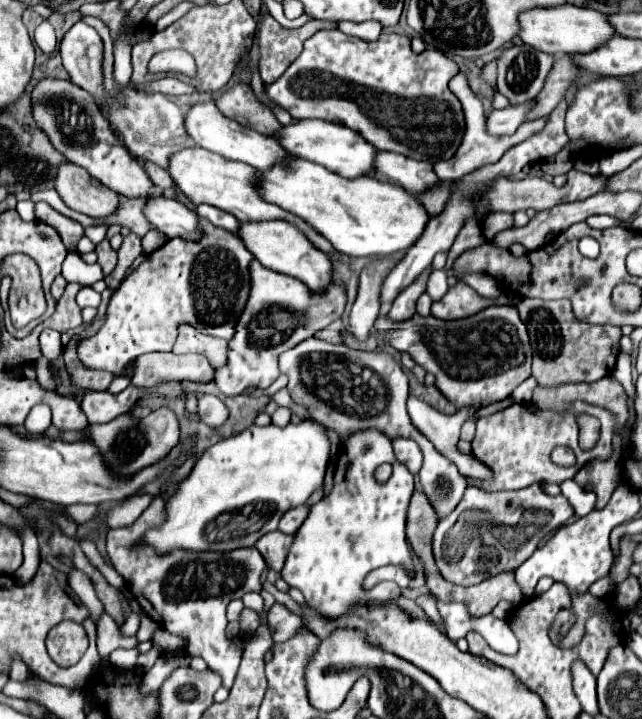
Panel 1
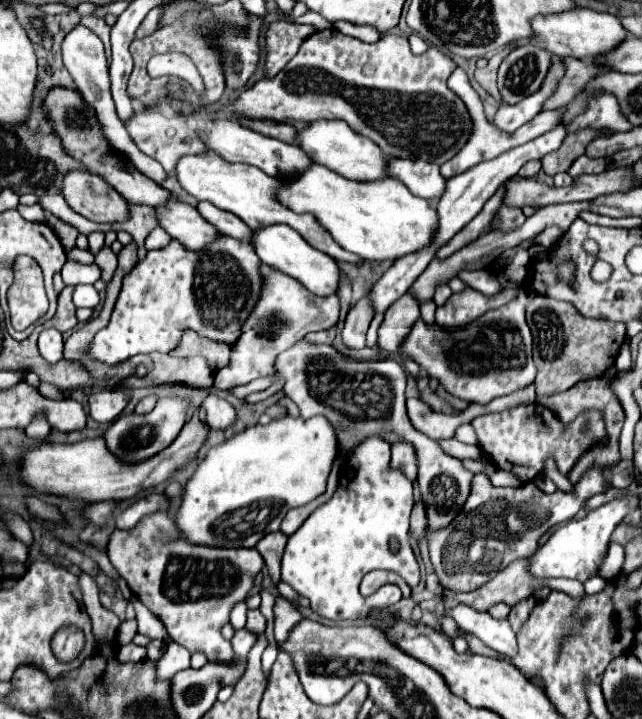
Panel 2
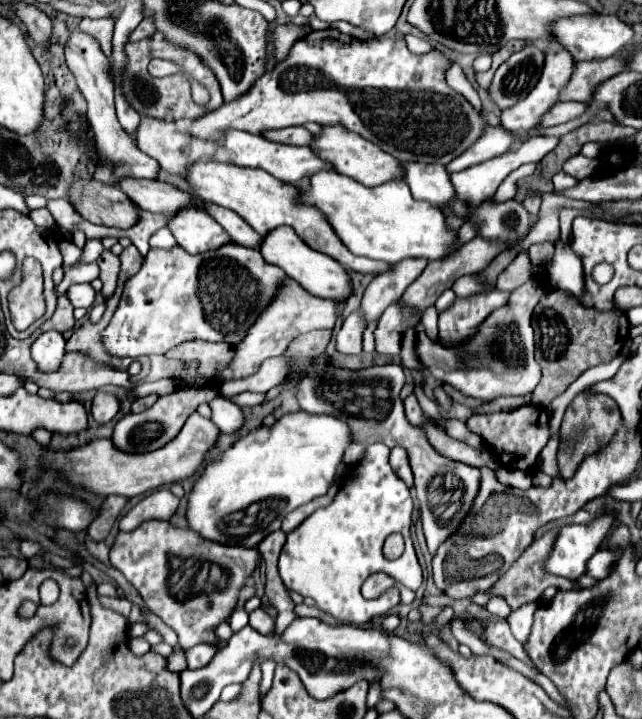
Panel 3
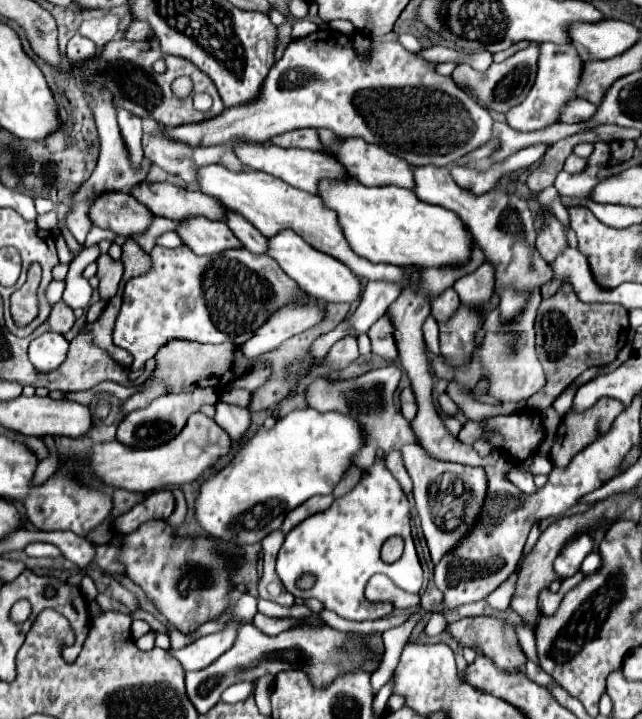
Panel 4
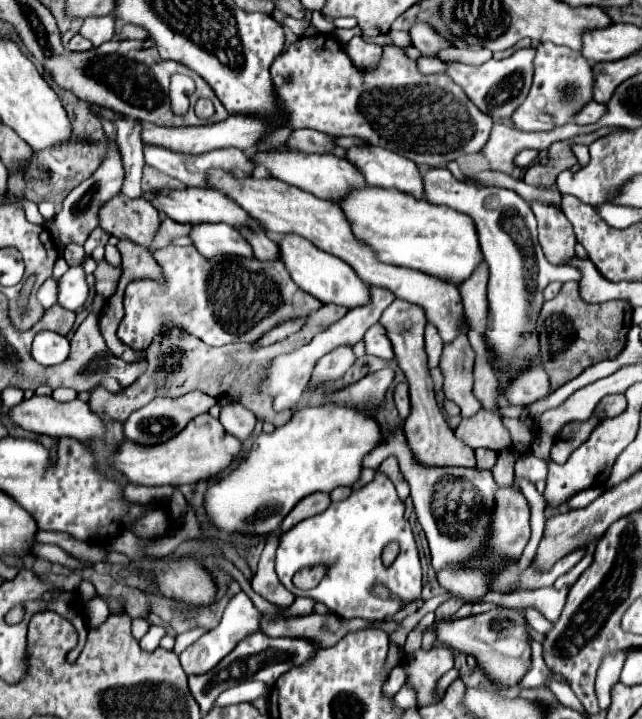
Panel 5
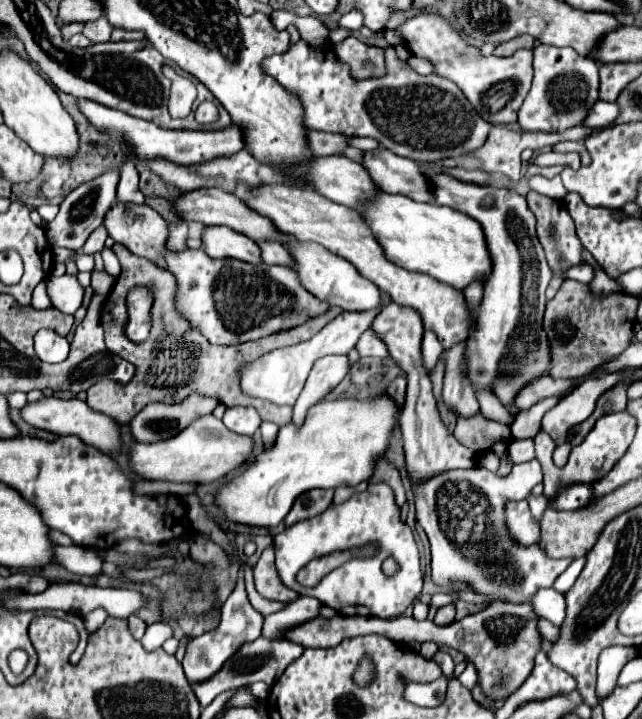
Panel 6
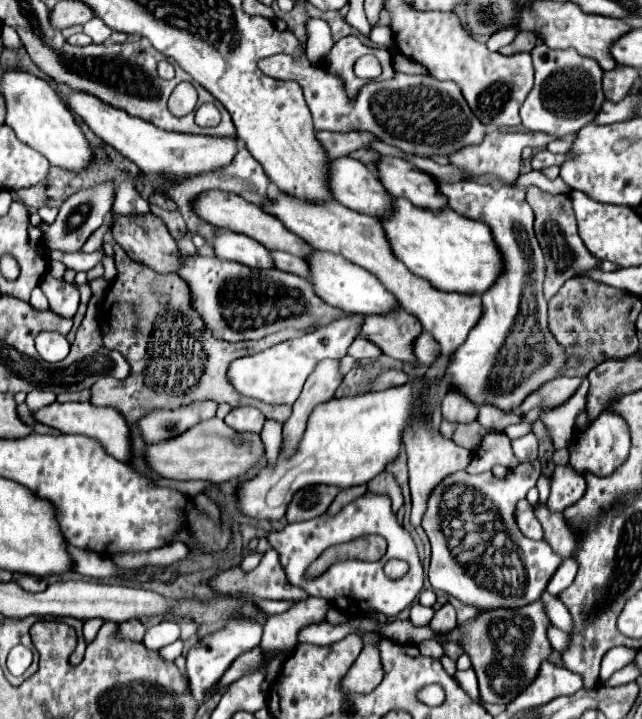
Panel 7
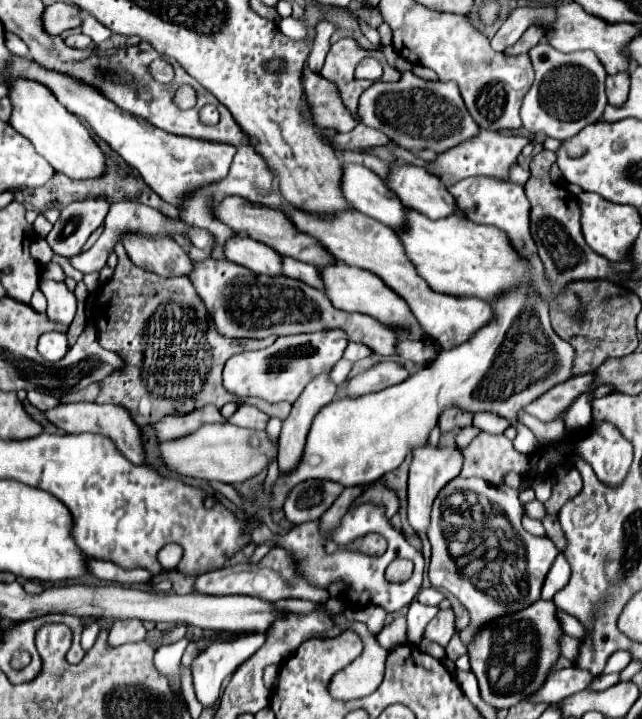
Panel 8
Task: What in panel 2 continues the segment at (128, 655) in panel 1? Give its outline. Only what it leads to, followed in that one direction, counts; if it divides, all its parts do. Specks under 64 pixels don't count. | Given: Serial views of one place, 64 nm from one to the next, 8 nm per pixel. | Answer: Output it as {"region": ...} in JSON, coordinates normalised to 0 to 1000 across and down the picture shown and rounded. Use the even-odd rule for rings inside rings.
{"region":[[[196,896],[187,898],[181,904],[181,915],[187,921],[218,921],[221,915],[227,915],[227,901],[224,898],[209,898],[209,896]]]}

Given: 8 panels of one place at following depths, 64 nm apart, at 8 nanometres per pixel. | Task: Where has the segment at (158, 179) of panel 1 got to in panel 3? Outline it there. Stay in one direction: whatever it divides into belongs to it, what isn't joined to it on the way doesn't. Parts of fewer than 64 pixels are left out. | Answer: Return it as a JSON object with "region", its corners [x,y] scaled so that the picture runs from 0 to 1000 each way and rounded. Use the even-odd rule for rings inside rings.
{"region":[[[115,42],[109,47],[109,53],[103,56],[100,78],[103,78],[103,92],[115,103],[118,117],[121,117],[128,134],[137,142],[134,161],[137,161],[140,178],[146,184],[150,206],[153,206],[156,220],[159,220],[159,228],[150,234],[146,248],[150,250],[162,250],[165,256],[184,256],[184,250],[193,248],[193,245],[246,248],[249,228],[243,228],[243,223],[237,223],[234,217],[227,217],[224,211],[215,209],[212,195],[199,184],[193,184],[193,178],[187,175],[187,170],[181,164],[181,153],[178,153],[178,114],[174,114],[174,106],[171,106],[171,83],[162,78],[153,56],[143,53],[140,47],[128,45],[128,42]]]}

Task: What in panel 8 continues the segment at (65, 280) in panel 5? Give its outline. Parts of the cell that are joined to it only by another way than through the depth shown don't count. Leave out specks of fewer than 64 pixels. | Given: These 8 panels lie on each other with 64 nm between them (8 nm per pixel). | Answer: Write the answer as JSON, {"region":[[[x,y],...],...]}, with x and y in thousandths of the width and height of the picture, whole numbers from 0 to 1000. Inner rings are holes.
{"region":[[[65,389],[62,403],[75,417],[75,431],[72,431],[75,442],[97,451],[109,451],[118,437],[115,406],[106,403],[100,392],[84,392],[84,389]]]}

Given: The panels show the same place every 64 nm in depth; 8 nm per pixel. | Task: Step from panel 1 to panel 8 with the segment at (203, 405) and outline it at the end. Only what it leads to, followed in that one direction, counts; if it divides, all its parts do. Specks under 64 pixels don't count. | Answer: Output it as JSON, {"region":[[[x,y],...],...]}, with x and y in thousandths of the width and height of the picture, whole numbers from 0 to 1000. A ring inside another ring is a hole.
{"region":[[[371,565],[371,570],[355,581],[358,590],[364,592],[374,592],[374,595],[389,595],[389,598],[411,598],[414,595],[414,587],[417,587],[417,579],[402,570],[399,565]]]}

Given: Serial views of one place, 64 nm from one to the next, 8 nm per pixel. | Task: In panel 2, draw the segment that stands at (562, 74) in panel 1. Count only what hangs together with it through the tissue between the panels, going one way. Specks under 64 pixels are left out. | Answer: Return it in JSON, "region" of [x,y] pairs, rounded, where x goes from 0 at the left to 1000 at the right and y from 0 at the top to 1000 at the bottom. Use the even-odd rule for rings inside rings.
{"region":[[[882,78],[875,89],[879,106],[869,111],[863,131],[847,142],[844,153],[866,153],[872,147],[882,147],[910,122],[910,117],[935,100],[935,95],[928,95],[919,83],[900,83],[891,78]]]}

